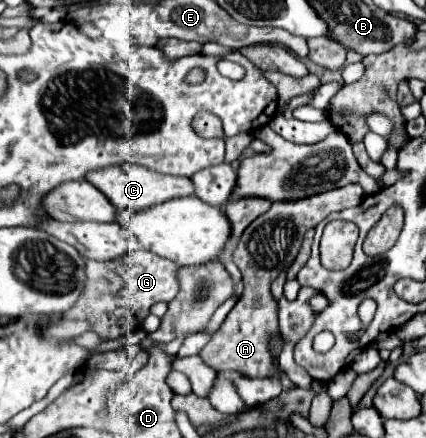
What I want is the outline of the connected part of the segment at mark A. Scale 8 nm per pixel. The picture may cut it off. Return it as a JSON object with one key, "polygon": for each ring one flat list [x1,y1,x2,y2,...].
{"polygon":[[347,185,335,191,325,191,319,195,311,195,307,199,297,201,277,201,271,205,267,213,257,217,241,235,233,261,243,275,245,291,239,297,237,305,229,311,223,325,217,329,213,339,201,349,203,361,215,371,237,371,245,377,271,377,279,371,283,383,291,383,289,377,275,365,269,343,279,335,279,305,273,299,269,287,275,277,297,257,303,237,309,229,313,229,319,221,323,221,331,211,341,211,347,207,355,207,363,201,363,189,355,185]]}

